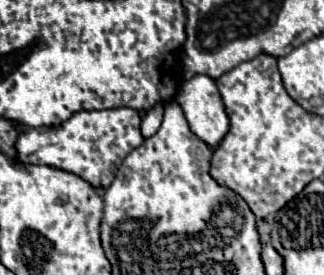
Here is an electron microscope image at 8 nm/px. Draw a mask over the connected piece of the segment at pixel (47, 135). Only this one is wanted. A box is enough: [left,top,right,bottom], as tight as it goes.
[16,107,142,189]

